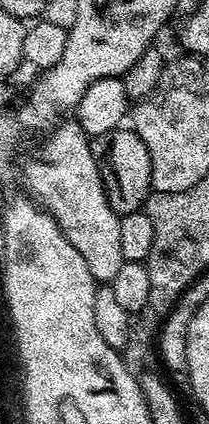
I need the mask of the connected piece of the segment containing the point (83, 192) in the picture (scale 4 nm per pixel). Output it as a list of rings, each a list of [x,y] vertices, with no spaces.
[[[69,118],[55,136],[47,140],[47,157],[44,160],[31,160],[23,168],[23,184],[26,195],[34,200],[43,211],[48,212],[61,230],[65,238],[85,258],[85,266],[89,266],[91,277],[100,285],[110,285],[111,279],[117,275],[117,270],[125,263],[121,254],[121,222],[120,216],[115,213],[113,206],[109,206],[109,198],[103,189],[103,179],[99,173],[97,162],[93,158],[91,140],[75,118]]]

